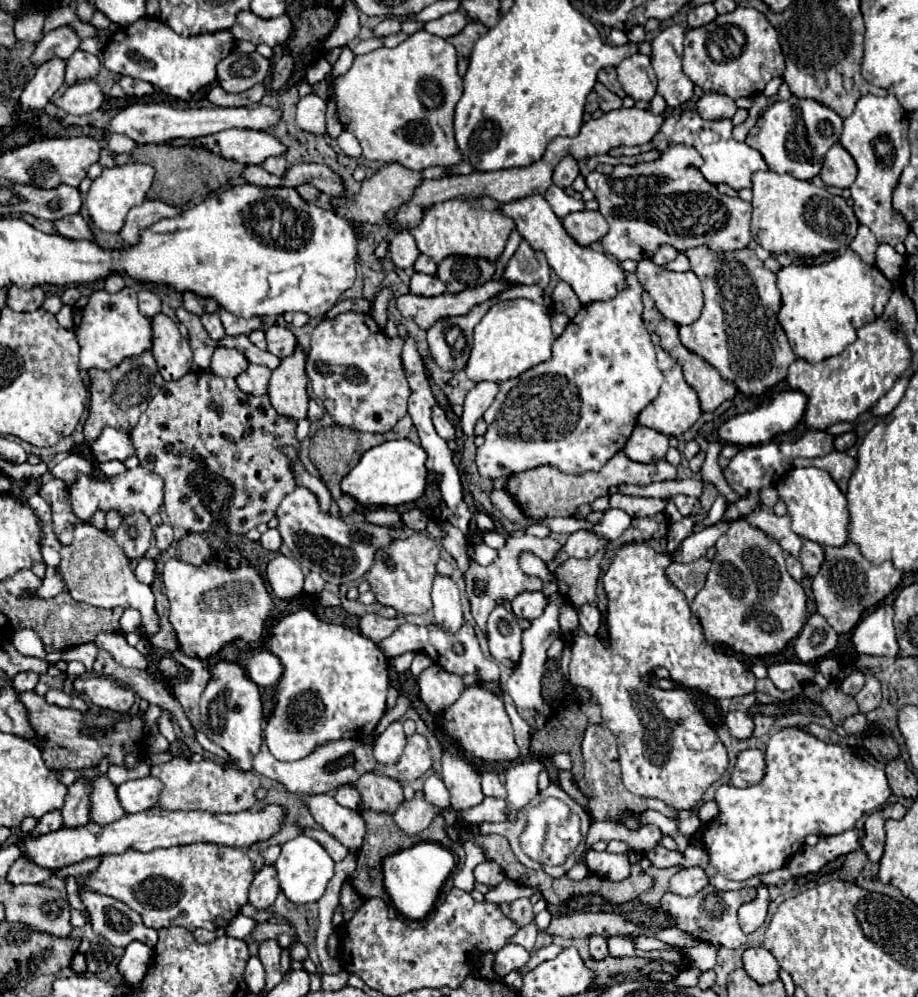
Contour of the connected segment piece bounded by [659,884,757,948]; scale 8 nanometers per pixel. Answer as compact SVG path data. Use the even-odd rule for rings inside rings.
M705 886L703 890L699 890L695 896L677 896L667 892L661 898L661 910L671 914L677 922L677 928L693 934L695 938L703 940L703 942L711 942L717 948L739 948L746 943L746 935L742 932L738 923L737 912L739 906L751 902L757 898L757 892L753 888L741 888L735 892L719 892L715 886Z

